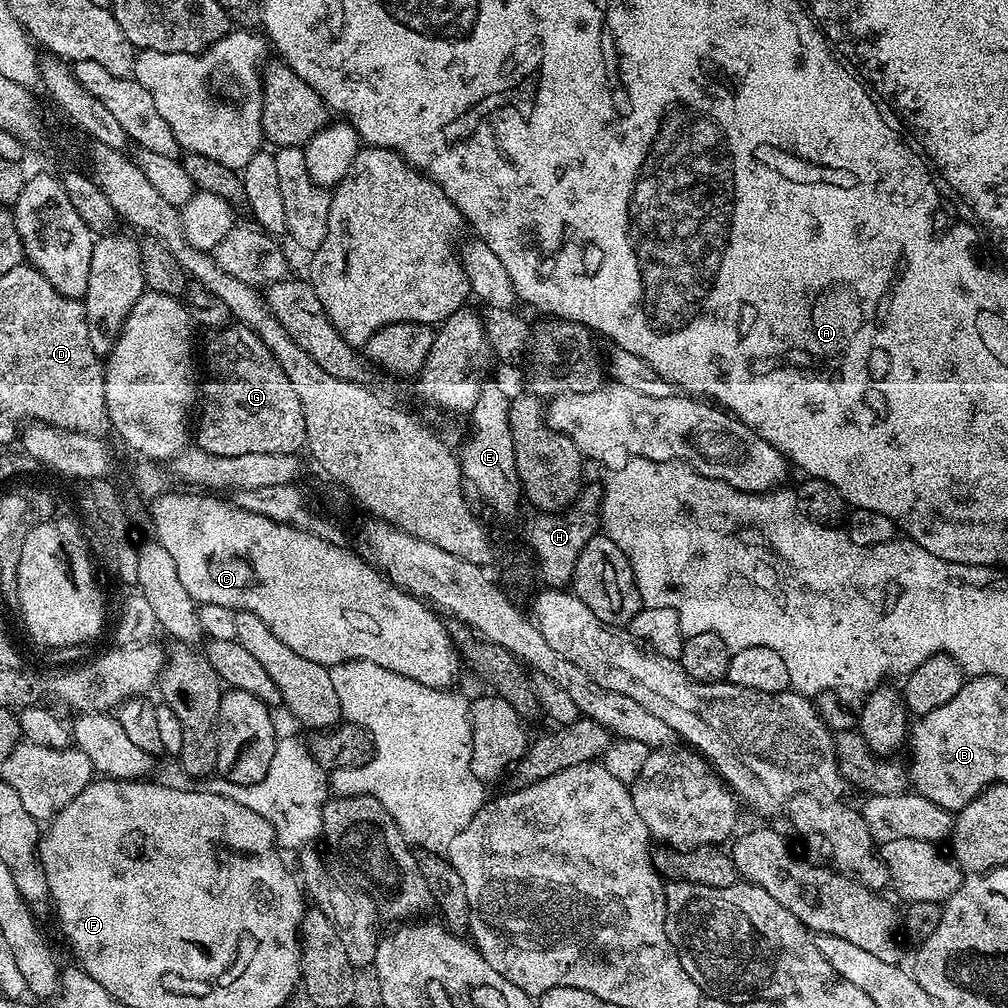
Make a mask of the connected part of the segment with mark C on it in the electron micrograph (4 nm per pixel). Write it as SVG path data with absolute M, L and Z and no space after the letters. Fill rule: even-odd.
M168 492L157 497L152 508L152 524L156 527L154 532L155 539L160 541L162 547L166 548L167 553L174 558L175 569L178 570L179 581L186 588L190 598L195 600L197 605L213 604L214 606L226 606L236 612L249 612L250 614L258 614L258 618L262 618L262 622L266 622L266 626L270 626L270 630L274 630L274 634L278 634L278 638L282 642L286 642L286 646L290 646L290 650L295 650L297 654L302 654L302 658L310 658L310 662L318 662L329 669L335 664L345 664L347 660L369 660L378 666L382 666L386 670L390 670L394 674L402 674L406 678L410 678L414 682L418 682L427 688L443 688L451 689L452 684L456 680L456 675L462 668L462 657L456 649L456 644L452 640L452 635L448 633L448 624L440 621L441 617L425 601L418 596L411 596L408 592L404 592L393 584L391 580L382 572L376 571L371 564L360 559L355 551L344 549L340 544L332 544L328 540L318 538L312 532L304 532L301 528L292 528L288 524L280 524L278 521L251 512L246 508L241 508L239 503L230 501L228 498L221 498L216 494L198 494L202 496L194 496L184 492Z

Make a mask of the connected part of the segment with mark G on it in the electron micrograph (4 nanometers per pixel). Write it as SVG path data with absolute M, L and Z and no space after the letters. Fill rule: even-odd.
M229 323L228 327L211 333L204 348L204 360L208 363L208 381L202 384L202 403L199 405L200 429L195 429L195 443L202 450L219 456L234 454L290 454L299 453L305 447L306 418L302 414L302 402L290 386L290 378L282 370L262 338L247 325Z

